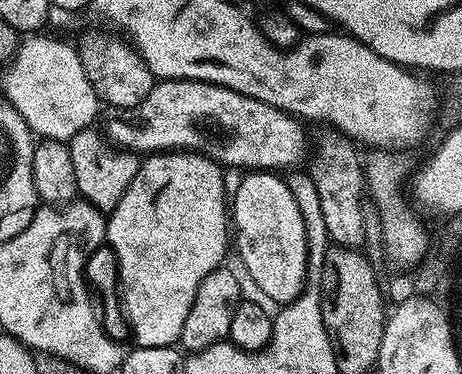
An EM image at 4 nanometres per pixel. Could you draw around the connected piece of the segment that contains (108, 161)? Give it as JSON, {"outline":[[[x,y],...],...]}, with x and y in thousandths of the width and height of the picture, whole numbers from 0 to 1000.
{"outline":[[[195,337],[162,358],[145,380],[154,401],[154,433],[162,444],[162,487],[173,532],[186,545],[206,551],[221,572],[247,567],[284,497],[284,476],[301,465],[307,420],[299,409],[255,396],[225,350]]]}

